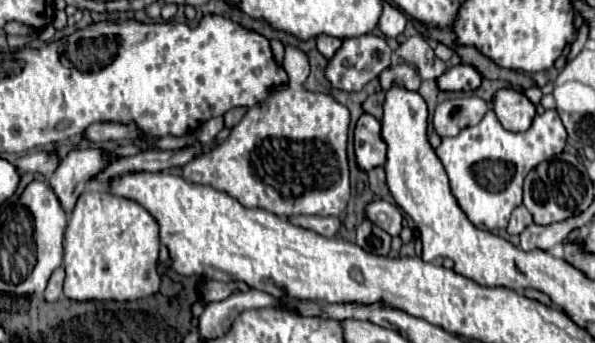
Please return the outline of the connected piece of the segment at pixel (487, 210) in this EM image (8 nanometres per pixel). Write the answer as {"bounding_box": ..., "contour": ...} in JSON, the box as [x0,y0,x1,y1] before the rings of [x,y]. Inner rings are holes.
{"bounding_box":[436,110,566,230],"contour":[[[488,110],[478,126],[468,126],[458,136],[444,138],[436,148],[436,154],[448,174],[452,196],[462,206],[468,220],[474,226],[484,224],[488,230],[494,230],[506,228],[512,210],[522,204],[522,182],[526,174],[542,160],[560,154],[564,146],[566,130],[556,110],[546,110],[542,116],[534,116],[532,126],[526,132],[518,134],[504,130],[496,114]],[[484,160],[498,162],[500,174],[484,174],[484,178],[478,180],[478,174],[474,174],[474,166]]]}

